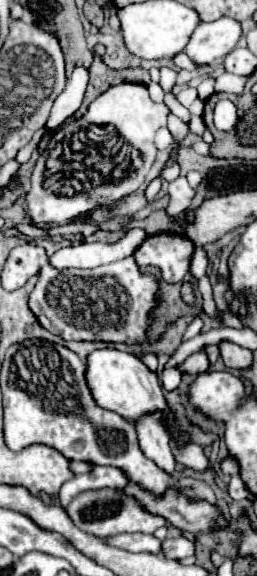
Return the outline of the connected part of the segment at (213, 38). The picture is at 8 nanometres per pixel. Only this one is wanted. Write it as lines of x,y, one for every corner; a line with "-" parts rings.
221,18
215,22
201,22
189,44
185,46
185,54
199,66
209,66
217,58
227,56
241,38
241,24
233,18

